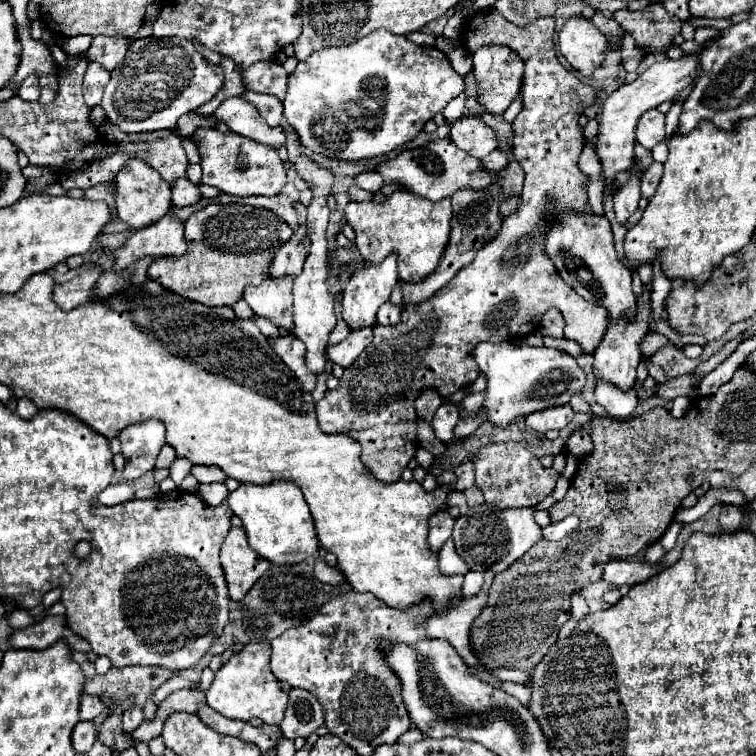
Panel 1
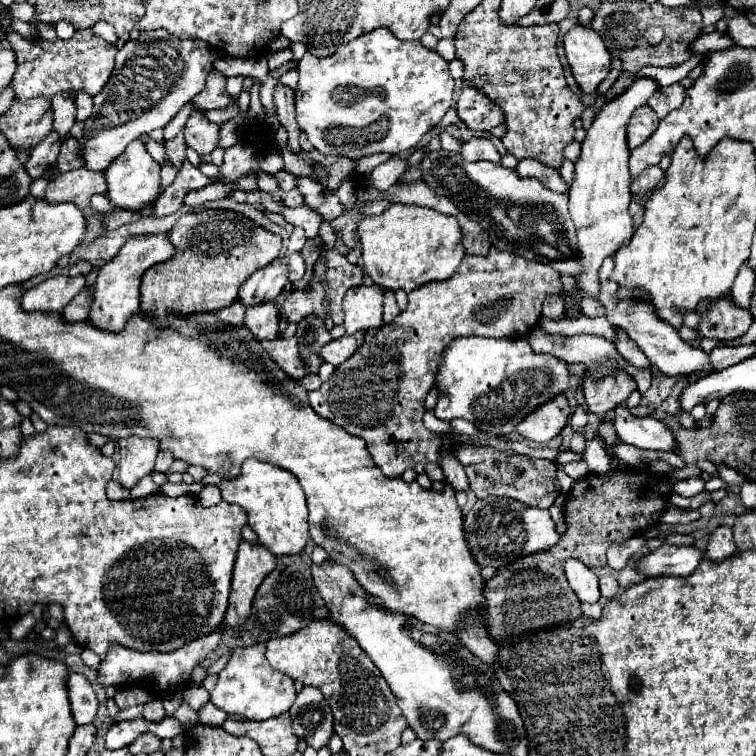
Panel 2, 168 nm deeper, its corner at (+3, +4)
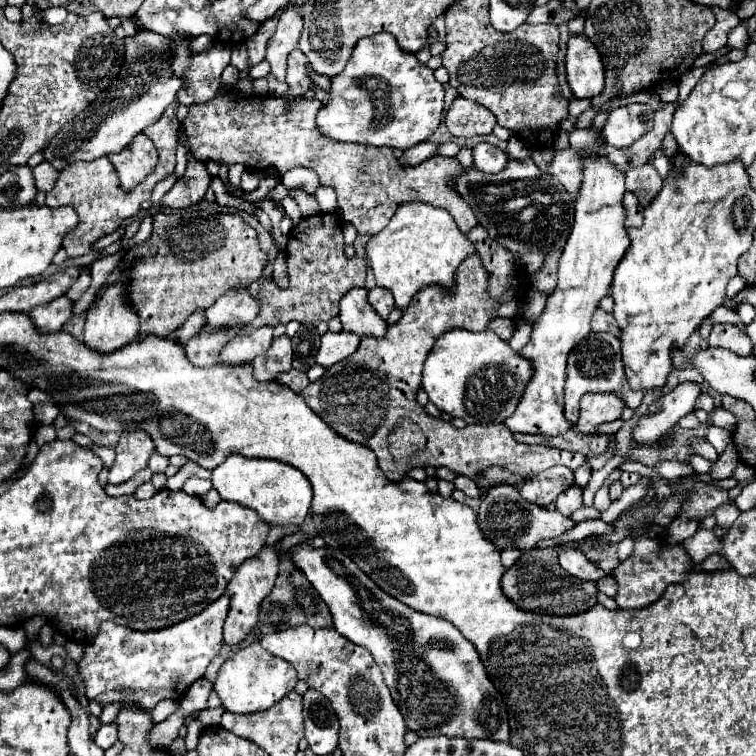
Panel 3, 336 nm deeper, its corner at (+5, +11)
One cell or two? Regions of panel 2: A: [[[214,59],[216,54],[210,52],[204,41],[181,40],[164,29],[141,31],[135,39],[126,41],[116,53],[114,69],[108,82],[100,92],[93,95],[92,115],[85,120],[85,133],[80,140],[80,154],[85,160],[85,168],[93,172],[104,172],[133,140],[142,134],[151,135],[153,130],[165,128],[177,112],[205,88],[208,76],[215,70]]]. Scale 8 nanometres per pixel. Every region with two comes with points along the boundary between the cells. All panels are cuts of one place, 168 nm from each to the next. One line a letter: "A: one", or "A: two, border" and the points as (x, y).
A: one

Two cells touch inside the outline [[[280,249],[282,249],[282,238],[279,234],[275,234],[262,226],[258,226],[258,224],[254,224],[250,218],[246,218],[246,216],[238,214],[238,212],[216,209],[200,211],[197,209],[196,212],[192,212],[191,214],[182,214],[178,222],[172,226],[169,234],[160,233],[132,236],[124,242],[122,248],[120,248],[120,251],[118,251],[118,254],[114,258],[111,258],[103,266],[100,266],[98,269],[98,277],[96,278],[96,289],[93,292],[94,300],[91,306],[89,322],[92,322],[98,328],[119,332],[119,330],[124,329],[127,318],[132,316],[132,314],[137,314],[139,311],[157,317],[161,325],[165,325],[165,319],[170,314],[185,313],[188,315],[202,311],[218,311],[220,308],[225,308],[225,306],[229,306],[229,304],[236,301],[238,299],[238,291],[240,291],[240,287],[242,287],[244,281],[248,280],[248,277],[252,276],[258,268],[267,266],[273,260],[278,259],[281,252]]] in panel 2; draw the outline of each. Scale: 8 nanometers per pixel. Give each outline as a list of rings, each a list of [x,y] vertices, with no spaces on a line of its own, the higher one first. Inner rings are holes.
[[[196,210],[191,214],[182,214],[172,226],[169,233],[176,255],[161,264],[154,264],[142,275],[139,286],[141,312],[157,317],[161,325],[165,325],[166,317],[170,314],[218,311],[229,306],[238,299],[238,291],[252,276],[254,271],[278,259],[282,249],[282,238],[258,224],[250,218],[232,212],[232,210]]]
[[[169,234],[138,235],[128,238],[118,254],[98,269],[89,322],[107,331],[119,332],[124,329],[127,318],[141,311],[139,286],[144,272],[154,264],[170,260],[174,255],[176,247],[173,247]]]

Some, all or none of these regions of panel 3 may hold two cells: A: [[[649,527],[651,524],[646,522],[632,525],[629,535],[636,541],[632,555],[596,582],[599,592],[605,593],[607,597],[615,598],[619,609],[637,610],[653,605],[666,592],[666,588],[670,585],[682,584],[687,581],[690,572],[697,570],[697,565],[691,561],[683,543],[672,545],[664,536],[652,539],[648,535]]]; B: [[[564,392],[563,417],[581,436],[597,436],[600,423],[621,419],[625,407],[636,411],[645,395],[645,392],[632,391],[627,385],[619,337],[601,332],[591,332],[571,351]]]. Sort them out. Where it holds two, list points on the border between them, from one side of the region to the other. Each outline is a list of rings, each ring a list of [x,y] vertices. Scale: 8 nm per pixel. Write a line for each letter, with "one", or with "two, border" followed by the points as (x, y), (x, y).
A: two, border (607, 573), (617, 582), (615, 598)
B: two, border (625, 406), (620, 397), (613, 392), (588, 392), (579, 400), (578, 417), (573, 425)

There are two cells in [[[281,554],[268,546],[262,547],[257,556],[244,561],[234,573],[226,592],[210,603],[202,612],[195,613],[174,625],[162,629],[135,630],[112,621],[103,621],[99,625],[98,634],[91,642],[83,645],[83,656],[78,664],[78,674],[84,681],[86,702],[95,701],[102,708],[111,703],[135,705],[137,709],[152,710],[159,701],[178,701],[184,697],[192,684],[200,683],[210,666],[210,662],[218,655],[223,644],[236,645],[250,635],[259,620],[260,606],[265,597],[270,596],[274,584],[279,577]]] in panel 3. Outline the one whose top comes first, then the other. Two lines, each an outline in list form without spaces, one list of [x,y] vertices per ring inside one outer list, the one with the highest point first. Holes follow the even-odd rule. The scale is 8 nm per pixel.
[[[268,546],[262,547],[257,556],[244,561],[234,573],[226,592],[230,594],[230,611],[223,626],[223,644],[236,645],[250,635],[259,620],[260,606],[270,596],[279,577],[281,554]]]
[[[225,592],[217,601],[210,603],[202,612],[195,613],[174,625],[162,629],[135,630],[112,621],[103,621],[98,634],[91,642],[83,645],[83,656],[78,664],[78,674],[84,681],[86,702],[95,701],[102,708],[111,703],[135,705],[137,709],[152,710],[159,701],[178,701],[184,697],[192,684],[200,683],[210,666],[210,662],[223,647],[223,626],[230,611],[230,594]]]

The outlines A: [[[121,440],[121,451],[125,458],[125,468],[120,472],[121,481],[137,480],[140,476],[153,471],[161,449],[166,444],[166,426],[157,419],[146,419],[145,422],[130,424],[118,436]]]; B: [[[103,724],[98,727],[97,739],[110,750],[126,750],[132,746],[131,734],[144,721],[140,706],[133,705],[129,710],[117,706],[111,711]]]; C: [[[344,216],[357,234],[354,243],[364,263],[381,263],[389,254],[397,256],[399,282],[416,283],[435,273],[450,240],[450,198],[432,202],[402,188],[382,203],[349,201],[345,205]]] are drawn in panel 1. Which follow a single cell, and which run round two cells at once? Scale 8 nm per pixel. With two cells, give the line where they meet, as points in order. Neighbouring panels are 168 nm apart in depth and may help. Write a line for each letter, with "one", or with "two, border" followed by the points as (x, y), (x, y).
A: one
B: two, border (124, 710), (121, 716), (121, 728), (130, 735)
C: one

